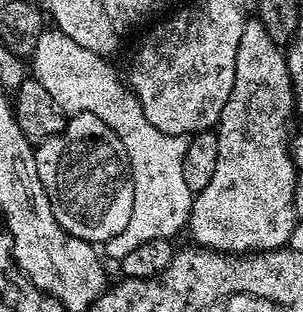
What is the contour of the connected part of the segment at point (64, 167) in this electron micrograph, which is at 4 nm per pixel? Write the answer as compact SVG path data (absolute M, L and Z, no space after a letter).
M73 115L59 134L37 143L34 155L36 172L40 172L40 184L44 184L44 192L48 192L52 212L69 234L91 244L105 244L112 236L124 232L129 218L132 217L134 199L128 152L124 152L120 136L116 136L116 132L112 132L112 128L108 128L108 124L100 120L100 116Z

